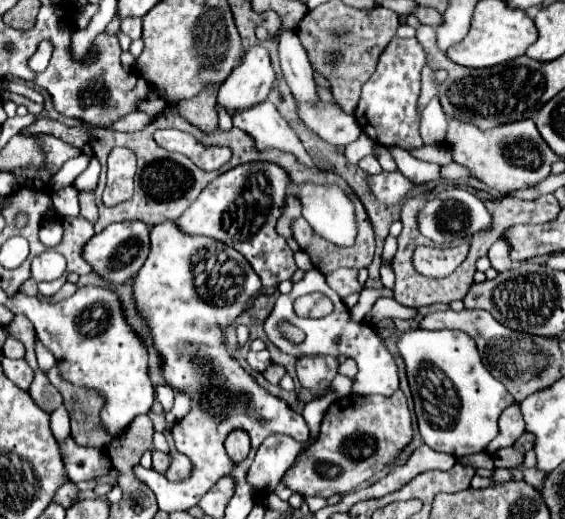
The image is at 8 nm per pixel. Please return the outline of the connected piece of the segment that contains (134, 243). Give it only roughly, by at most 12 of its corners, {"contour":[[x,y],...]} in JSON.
{"contour":[[139,220],[107,226],[85,260],[113,284],[135,276],[149,254]]}

